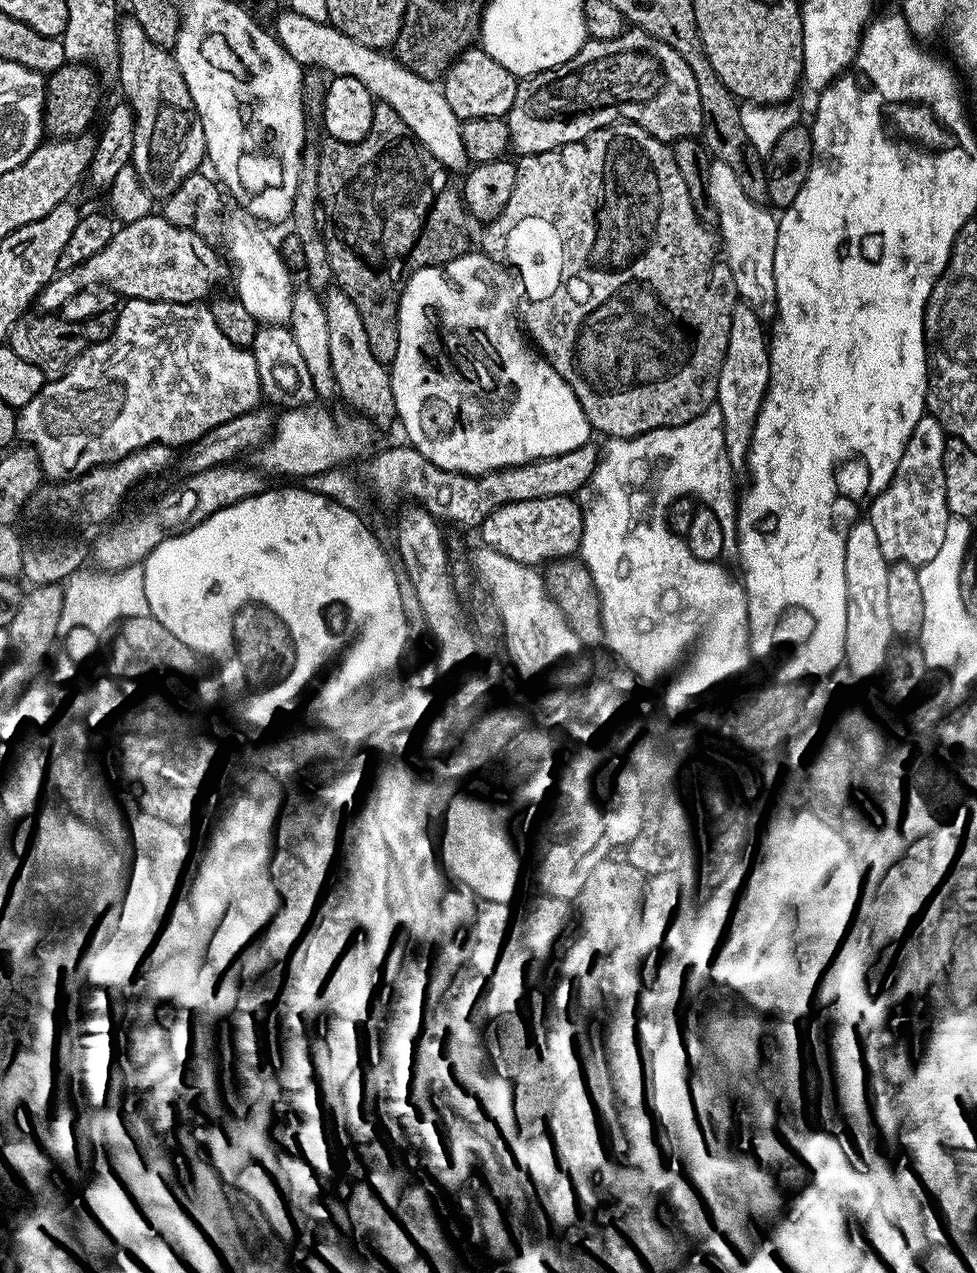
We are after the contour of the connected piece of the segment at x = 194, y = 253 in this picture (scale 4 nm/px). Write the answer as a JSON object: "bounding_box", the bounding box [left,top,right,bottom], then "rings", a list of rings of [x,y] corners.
{"bounding_box":[39,214,230,314],"rings":[[[163,214],[138,218],[129,224],[121,223],[106,250],[53,276],[40,291],[39,311],[44,314],[59,313],[64,304],[74,298],[74,294],[99,287],[109,288],[117,297],[129,300],[161,300],[167,304],[207,301],[217,291],[215,288],[228,274],[230,276],[225,257],[221,253],[220,257],[208,244],[211,243],[205,237],[174,226]]]}

